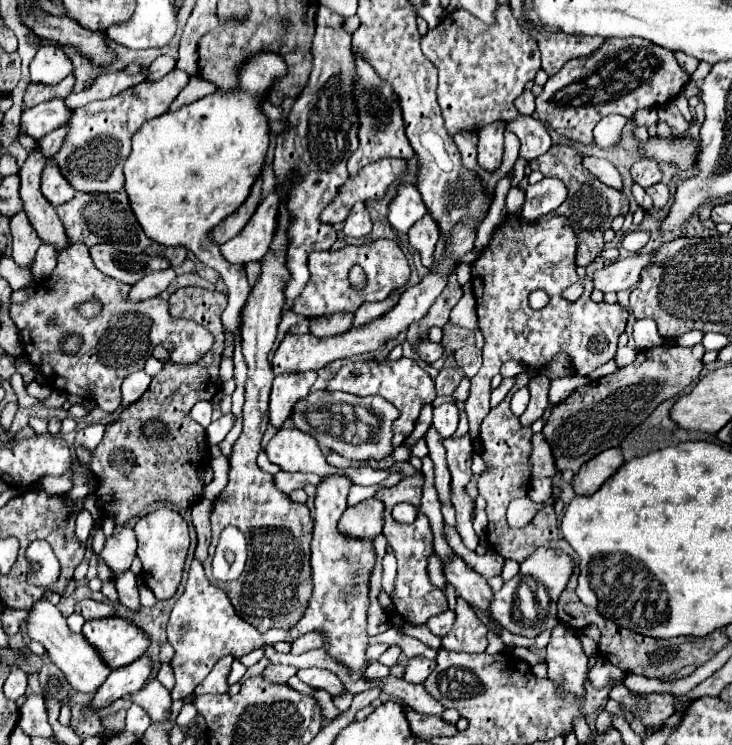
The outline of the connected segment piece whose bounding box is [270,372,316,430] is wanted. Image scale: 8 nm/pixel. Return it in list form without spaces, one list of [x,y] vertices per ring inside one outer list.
[[[284,372],[284,376],[276,376],[272,384],[272,394],[270,394],[270,422],[278,430],[282,422],[290,416],[292,406],[300,400],[300,396],[306,396],[316,380],[316,372]]]

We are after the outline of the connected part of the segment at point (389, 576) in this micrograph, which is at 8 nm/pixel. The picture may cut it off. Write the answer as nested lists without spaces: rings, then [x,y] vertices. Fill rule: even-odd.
[[[388,552],[382,560],[382,586],[384,586],[386,594],[392,594],[394,578],[396,578],[396,558],[392,552]]]

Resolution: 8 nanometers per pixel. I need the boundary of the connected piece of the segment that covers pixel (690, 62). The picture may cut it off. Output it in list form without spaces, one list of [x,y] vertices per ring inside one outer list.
[[[676,52],[676,60],[678,60],[678,64],[680,64],[686,72],[690,72],[690,74],[692,74],[692,72],[698,68],[698,64],[700,64],[694,56],[684,56],[684,52]]]

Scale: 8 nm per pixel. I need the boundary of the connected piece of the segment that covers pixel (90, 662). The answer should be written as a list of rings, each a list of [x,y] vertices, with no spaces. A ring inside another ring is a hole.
[[[38,602],[32,606],[26,622],[26,634],[46,648],[50,660],[58,666],[58,670],[64,674],[66,682],[74,690],[82,694],[92,694],[108,678],[110,668],[104,664],[104,660],[100,660],[100,654],[96,652],[96,648],[92,648],[92,644],[88,644],[88,640],[84,640],[82,634],[74,634],[66,626],[66,618],[60,614],[60,610],[54,604]]]

